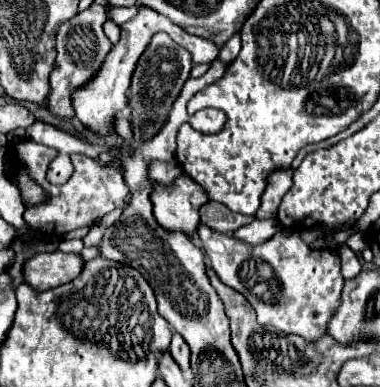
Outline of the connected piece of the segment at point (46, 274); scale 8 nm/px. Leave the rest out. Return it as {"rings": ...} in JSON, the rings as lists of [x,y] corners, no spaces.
{"rings":[[[38,253],[36,257],[26,261],[24,277],[26,283],[30,283],[34,289],[44,291],[74,281],[82,273],[82,267],[84,259],[76,253]]]}

